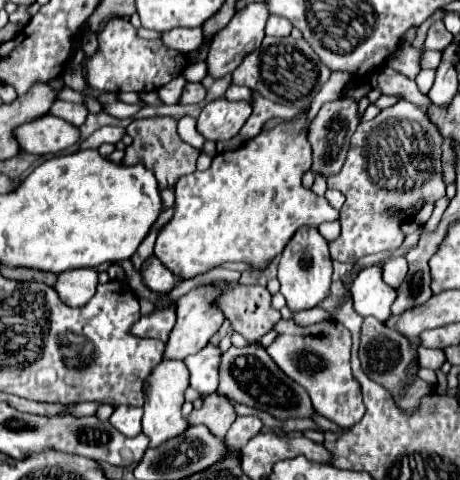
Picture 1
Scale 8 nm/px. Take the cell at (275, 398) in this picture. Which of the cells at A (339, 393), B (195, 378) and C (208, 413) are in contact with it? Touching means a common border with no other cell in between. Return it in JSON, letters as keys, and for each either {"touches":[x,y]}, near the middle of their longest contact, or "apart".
{"A":{"touches":[290,377]},"B":{"touches":[217,371]},"C":{"touches":[223,395]}}

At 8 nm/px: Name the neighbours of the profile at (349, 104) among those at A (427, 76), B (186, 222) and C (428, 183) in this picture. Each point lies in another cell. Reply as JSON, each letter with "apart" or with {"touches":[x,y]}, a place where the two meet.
{"A":"apart","B":{"touches":[310,145]},"C":{"touches":[346,153]}}

